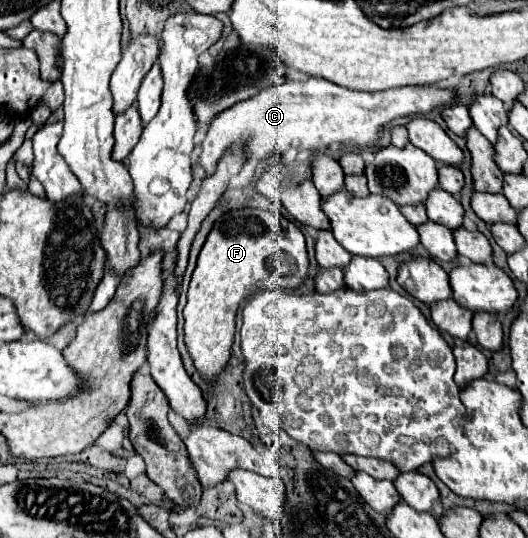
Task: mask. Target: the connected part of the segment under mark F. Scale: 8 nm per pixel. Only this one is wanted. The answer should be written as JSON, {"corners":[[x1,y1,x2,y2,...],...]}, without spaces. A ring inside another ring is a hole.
{"corners":[[240,208,220,216,200,250,184,308,184,340,200,374,214,378,226,366,226,360,230,360,236,310,250,294,270,288,294,290,302,284,306,272,308,254,304,234,280,212]]}

